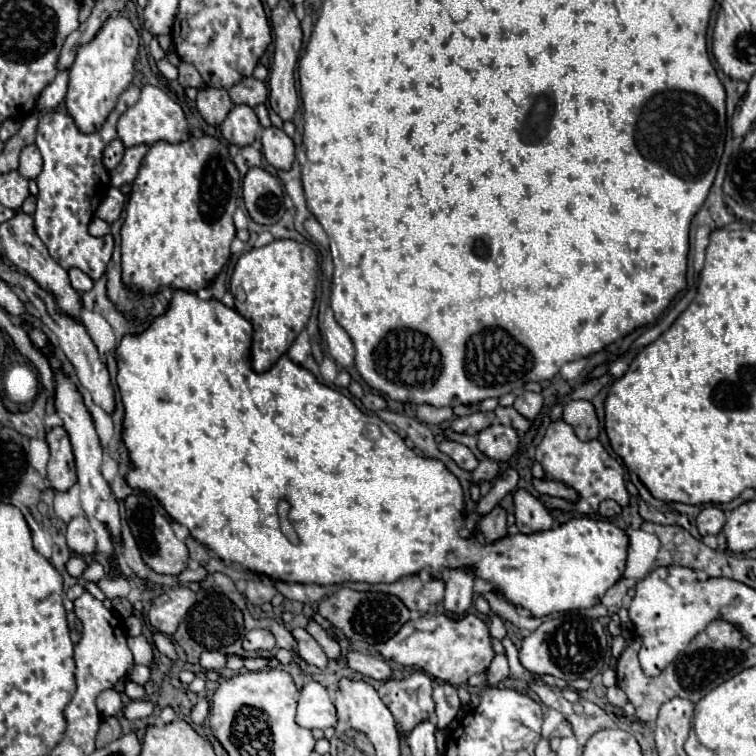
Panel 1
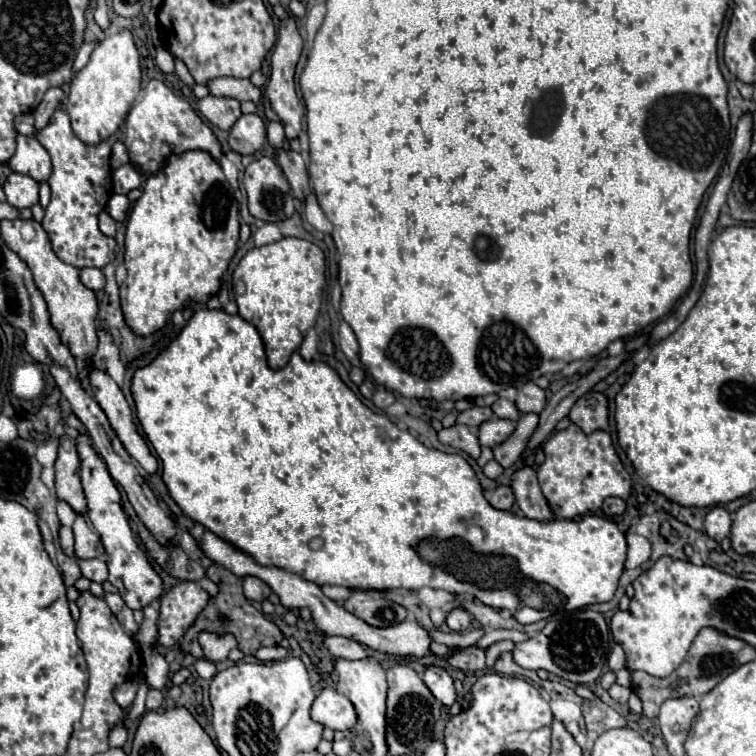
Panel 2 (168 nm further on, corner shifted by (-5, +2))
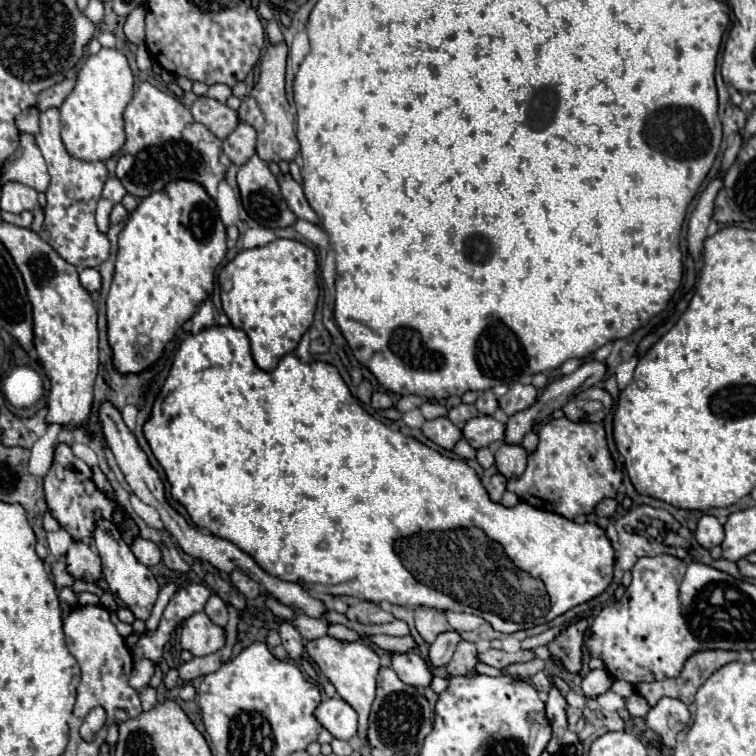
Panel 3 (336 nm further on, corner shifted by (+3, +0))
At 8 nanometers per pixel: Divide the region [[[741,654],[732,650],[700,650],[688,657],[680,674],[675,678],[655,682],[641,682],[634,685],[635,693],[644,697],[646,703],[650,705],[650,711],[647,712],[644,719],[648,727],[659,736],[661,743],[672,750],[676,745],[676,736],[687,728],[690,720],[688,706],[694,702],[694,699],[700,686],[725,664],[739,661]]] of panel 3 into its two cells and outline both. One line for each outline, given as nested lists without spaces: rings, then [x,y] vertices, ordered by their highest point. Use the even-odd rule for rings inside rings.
[[[700,650],[688,657],[678,677],[635,684],[635,693],[644,697],[650,707],[656,706],[662,697],[677,698],[691,705],[697,690],[716,670],[740,659],[741,654],[732,650]]]
[[[662,697],[646,714],[645,723],[669,750],[675,747],[678,733],[689,724],[688,706],[677,698]]]

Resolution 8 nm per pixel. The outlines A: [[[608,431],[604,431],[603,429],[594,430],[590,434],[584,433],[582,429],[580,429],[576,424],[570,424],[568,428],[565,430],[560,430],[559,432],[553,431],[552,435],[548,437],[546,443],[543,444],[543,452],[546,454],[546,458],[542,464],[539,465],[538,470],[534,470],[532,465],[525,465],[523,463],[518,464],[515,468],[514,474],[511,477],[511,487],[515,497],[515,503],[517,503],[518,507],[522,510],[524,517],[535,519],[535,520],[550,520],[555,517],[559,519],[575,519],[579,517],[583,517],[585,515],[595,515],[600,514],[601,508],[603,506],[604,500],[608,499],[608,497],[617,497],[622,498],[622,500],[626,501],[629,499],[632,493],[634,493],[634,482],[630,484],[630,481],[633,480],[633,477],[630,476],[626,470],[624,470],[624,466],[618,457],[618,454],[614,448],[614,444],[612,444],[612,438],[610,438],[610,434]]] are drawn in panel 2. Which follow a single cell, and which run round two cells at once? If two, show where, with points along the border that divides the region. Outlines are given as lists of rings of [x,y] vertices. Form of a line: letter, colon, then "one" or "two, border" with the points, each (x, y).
A: two, border (537, 471), (536, 479), (539, 488), (555, 516)

